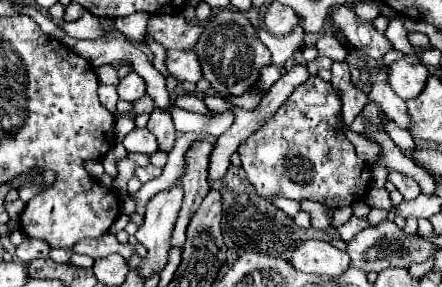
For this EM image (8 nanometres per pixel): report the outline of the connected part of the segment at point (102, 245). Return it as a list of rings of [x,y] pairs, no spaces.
[[[106,233],[98,239],[82,239],[80,243],[76,243],[72,247],[74,253],[84,253],[84,255],[90,255],[92,259],[100,259],[100,257],[108,257],[110,253],[118,253],[122,255],[124,259],[130,259],[130,255],[134,251],[130,251],[130,243],[120,243],[116,239],[114,233]]]

